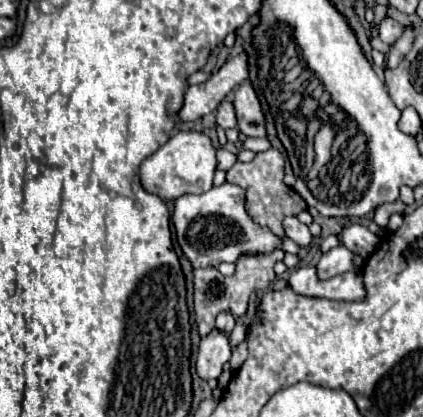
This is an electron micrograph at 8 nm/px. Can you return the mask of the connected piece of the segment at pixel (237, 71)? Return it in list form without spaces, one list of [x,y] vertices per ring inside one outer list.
[[[241,52],[239,56],[227,60],[219,72],[211,76],[211,80],[199,84],[199,86],[189,86],[185,92],[185,102],[179,112],[179,118],[183,122],[193,122],[197,118],[207,116],[213,112],[221,100],[227,98],[227,94],[245,82],[249,78],[249,60],[247,54]]]

